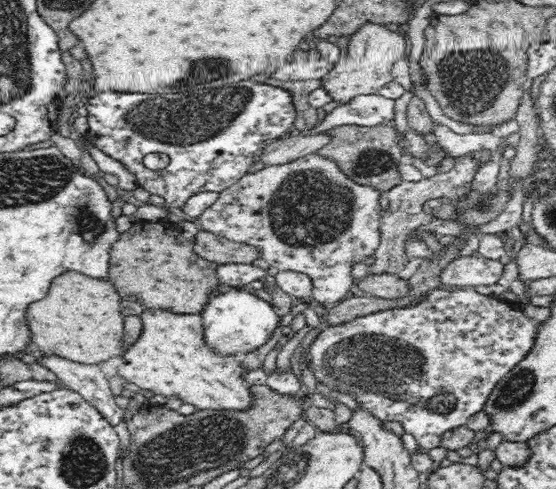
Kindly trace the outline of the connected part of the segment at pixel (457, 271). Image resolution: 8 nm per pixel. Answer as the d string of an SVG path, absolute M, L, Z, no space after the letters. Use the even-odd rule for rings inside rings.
M478 252L469 257L457 257L443 271L447 288L473 289L504 283L505 265L500 260L483 258Z

